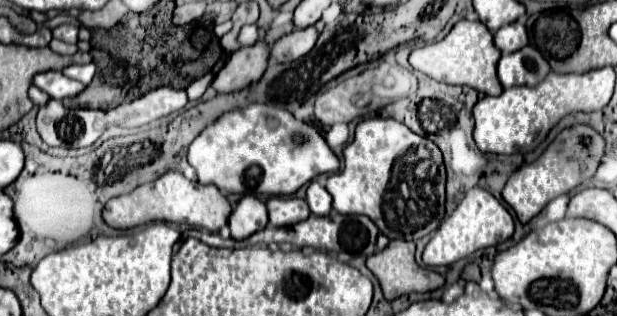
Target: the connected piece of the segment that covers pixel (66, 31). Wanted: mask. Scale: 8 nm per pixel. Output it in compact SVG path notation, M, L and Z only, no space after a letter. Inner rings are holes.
M58 25L52 29L56 39L62 39L66 43L78 43L78 27L76 25Z

